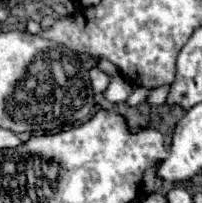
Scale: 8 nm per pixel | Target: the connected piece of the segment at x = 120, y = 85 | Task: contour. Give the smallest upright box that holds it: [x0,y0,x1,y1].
[104,75,132,103]

